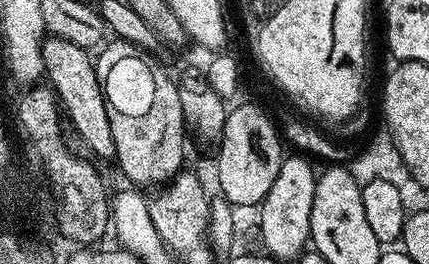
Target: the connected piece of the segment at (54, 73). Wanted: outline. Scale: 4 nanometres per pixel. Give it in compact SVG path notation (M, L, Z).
M47 36L43 40L41 56L46 81L55 91L66 121L68 123L71 121L71 126L79 133L80 140L97 157L114 159L115 145L113 144L113 132L109 128L107 104L103 100L101 74L92 55L86 49L78 47L77 44L70 43L69 40Z

